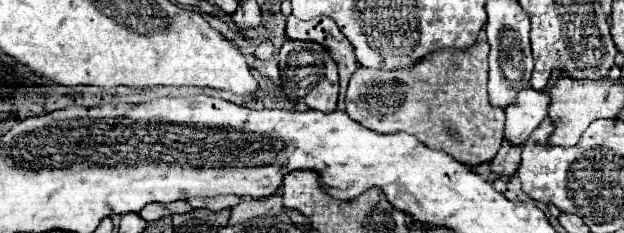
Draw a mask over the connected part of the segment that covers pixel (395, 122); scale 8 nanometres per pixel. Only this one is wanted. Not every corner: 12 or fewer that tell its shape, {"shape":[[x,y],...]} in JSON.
{"shape":[[488,42],[358,66],[346,114],[474,168],[504,140]]}

